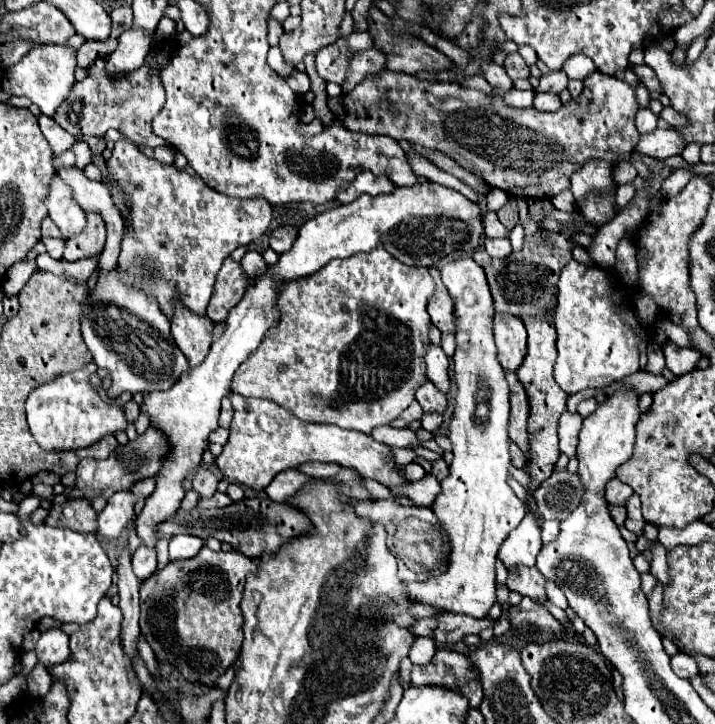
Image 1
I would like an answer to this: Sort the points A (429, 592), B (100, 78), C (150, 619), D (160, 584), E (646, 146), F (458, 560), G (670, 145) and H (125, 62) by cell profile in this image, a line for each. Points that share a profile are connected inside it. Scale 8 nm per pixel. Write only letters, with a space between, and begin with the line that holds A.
A F
B
C D
E G
H

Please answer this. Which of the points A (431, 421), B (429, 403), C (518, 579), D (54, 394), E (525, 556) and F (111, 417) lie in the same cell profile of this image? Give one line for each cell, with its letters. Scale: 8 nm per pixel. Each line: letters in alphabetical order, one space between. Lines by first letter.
A
B
C
D F
E

